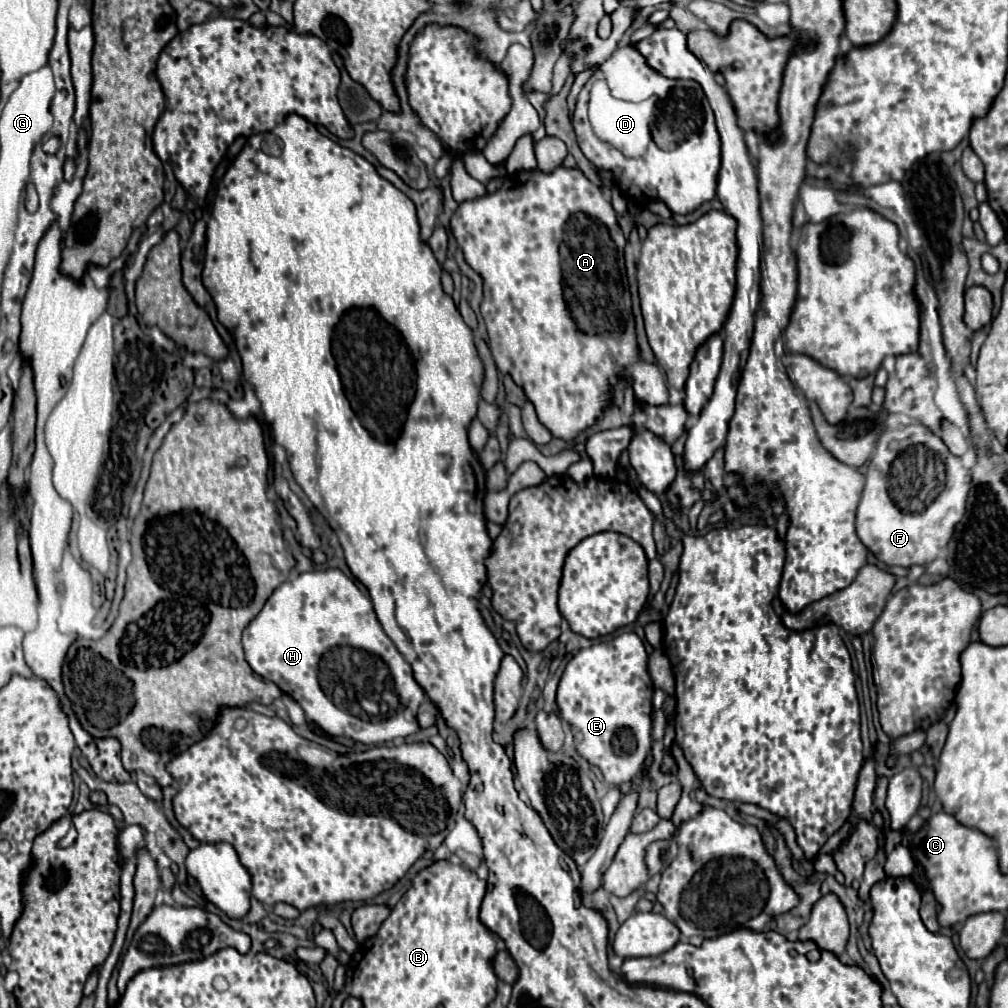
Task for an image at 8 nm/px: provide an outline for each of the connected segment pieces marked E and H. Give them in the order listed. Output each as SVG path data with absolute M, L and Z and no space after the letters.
M621 633L611 641L595 643L587 649L581 649L565 667L559 689L557 705L561 719L569 723L569 729L575 737L575 747L581 757L591 765L603 771L603 777L609 785L621 785L639 775L645 765L645 759L651 751L651 721L653 721L653 683L647 671L647 651L643 641L635 633Z
M323 569L323 571L309 571L309 573L301 573L291 581L285 581L283 585L279 585L273 595L269 597L269 601L265 603L265 607L261 609L261 613L249 623L249 627L243 631L243 649L245 649L245 659L251 665L251 669L277 683L279 689L287 695L291 695L305 711L307 719L315 721L327 735L331 737L351 737L353 741L365 743L365 745L375 745L375 743L385 743L385 741L393 741L395 737L409 737L413 733L419 731L419 723L417 719L407 719L405 717L405 709L409 707L411 713L417 713L417 707L421 705L421 701L425 699L425 691L421 689L421 685L413 679L413 671L411 665L403 659L403 655L397 651L397 647L393 645L393 641L385 635L383 627L379 625L375 611L373 611L373 603L367 595L363 595L359 591L359 587L339 569Z

